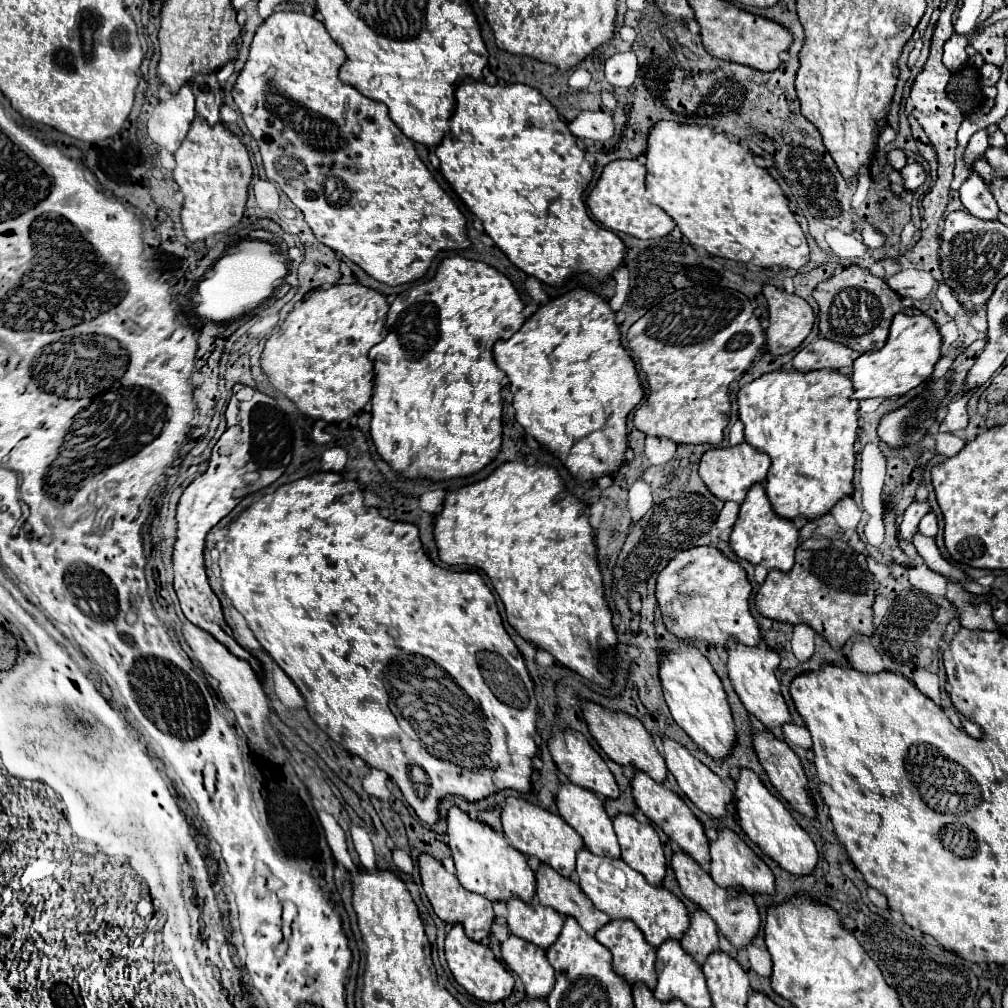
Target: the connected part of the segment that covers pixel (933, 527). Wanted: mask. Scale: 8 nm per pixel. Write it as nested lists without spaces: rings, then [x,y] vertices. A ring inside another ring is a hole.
[[[928,513],[922,521],[920,521],[920,525],[918,525],[918,529],[920,529],[920,533],[922,535],[926,535],[926,537],[936,537],[936,533],[938,533],[938,521],[936,521],[936,515],[934,513]]]

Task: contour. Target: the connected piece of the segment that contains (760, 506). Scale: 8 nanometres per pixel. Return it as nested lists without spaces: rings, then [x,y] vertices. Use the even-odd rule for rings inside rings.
[[[756,483],[756,487],[750,487],[744,503],[740,505],[740,515],[738,521],[732,529],[730,535],[730,547],[732,551],[740,557],[750,561],[752,565],[762,565],[768,571],[770,569],[780,569],[780,571],[790,571],[794,567],[794,553],[798,547],[800,531],[790,519],[782,519],[780,515],[774,513],[764,485]]]

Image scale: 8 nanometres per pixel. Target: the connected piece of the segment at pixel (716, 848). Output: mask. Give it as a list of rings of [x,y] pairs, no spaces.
[[[718,829],[716,841],[710,841],[710,857],[710,875],[720,887],[744,889],[750,895],[774,893],[774,875],[770,867],[732,829]]]

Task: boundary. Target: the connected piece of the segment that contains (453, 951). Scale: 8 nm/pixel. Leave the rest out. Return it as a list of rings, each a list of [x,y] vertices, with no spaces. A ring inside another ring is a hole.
[[[456,923],[450,933],[446,935],[446,961],[448,967],[454,975],[454,979],[474,997],[482,999],[482,1001],[502,1001],[506,999],[512,989],[514,989],[514,977],[512,973],[494,957],[492,949],[488,945],[482,945],[478,941],[472,941],[466,937],[464,927],[460,923]]]

